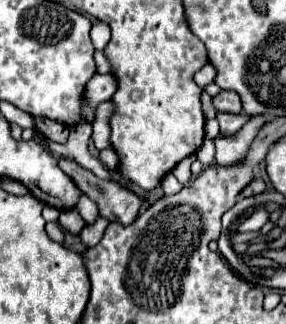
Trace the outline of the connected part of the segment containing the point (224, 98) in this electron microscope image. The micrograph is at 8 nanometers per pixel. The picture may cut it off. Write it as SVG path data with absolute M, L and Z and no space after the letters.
M219 92L215 98L213 98L213 104L217 108L217 112L233 112L233 114L239 114L243 108L241 108L241 98L239 94L235 92Z

